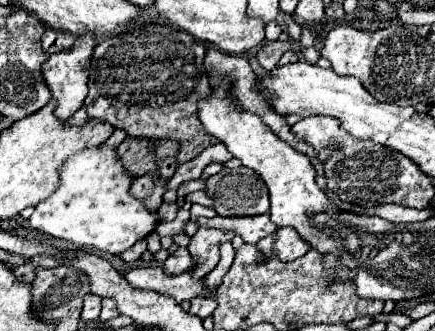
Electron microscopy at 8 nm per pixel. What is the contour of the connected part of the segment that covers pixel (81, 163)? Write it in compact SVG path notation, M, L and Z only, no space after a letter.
M105 144L85 148L59 168L59 188L35 206L29 224L39 232L73 242L75 246L91 246L109 254L119 254L151 234L159 222L155 212L149 212L141 200L131 196L129 188L133 180L135 178L123 168L117 148Z

